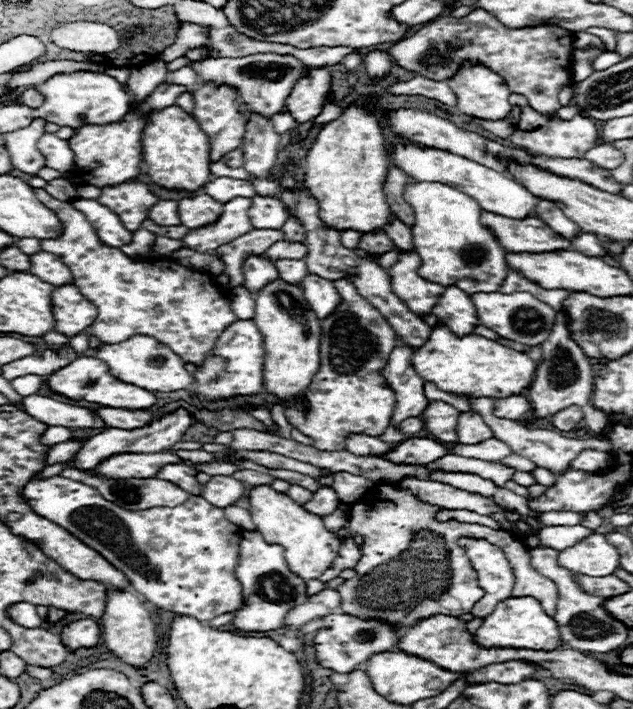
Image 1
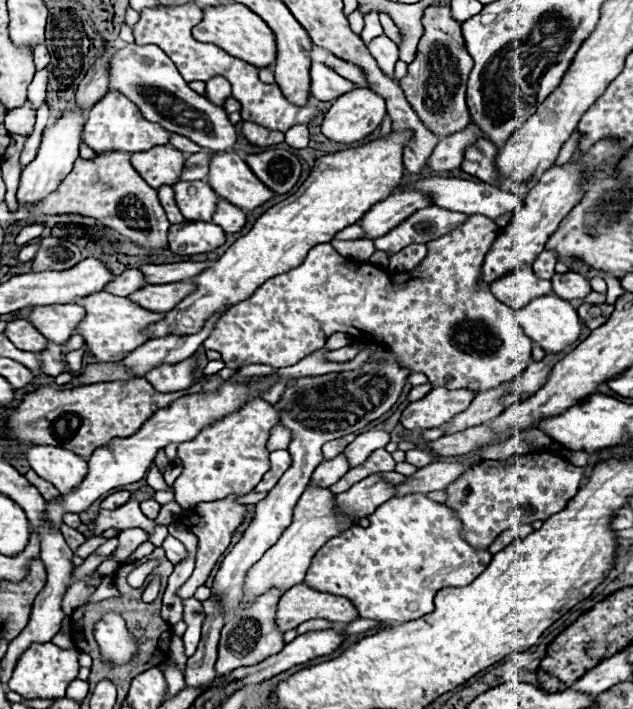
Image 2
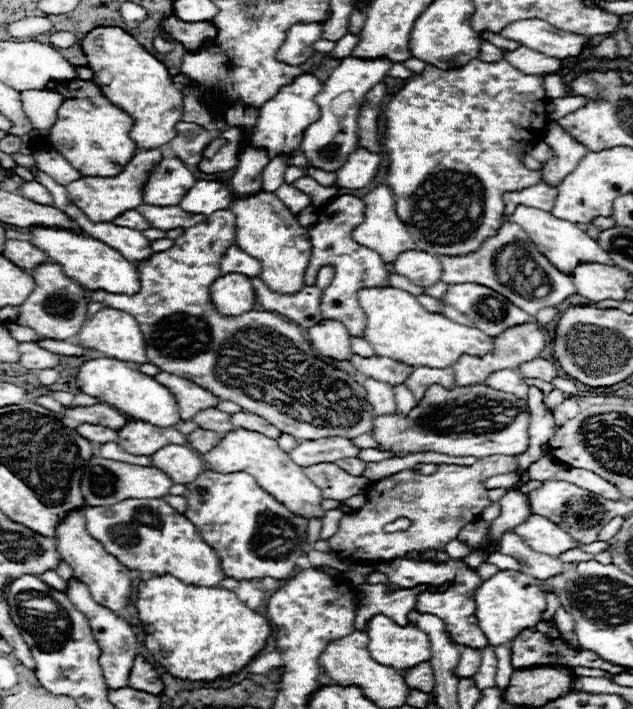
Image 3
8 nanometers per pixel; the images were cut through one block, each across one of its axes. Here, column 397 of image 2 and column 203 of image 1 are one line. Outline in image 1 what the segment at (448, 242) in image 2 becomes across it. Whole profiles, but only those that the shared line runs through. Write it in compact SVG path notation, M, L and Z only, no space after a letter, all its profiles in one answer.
M36 190L36 196L62 220L62 234L56 238L40 240L42 250L62 256L68 264L74 286L92 300L98 316L84 332L96 336L102 344L114 344L114 340L126 340L126 336L154 336L162 344L174 348L186 362L202 364L208 350L214 348L218 336L238 320L230 308L230 300L216 280L198 270L186 268L172 260L134 262L120 248L102 246L94 228L86 222L82 212L72 208L70 202L62 202Z

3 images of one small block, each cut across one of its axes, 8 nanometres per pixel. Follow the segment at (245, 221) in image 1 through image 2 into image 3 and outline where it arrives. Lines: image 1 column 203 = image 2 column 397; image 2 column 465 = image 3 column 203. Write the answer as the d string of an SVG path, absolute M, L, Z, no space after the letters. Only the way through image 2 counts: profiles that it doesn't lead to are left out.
M142 204L138 206L138 212L150 220L154 228L160 230L174 230L174 228L192 228L194 224L200 224L202 220L208 220L208 216L202 214L188 214L178 206L150 206Z

